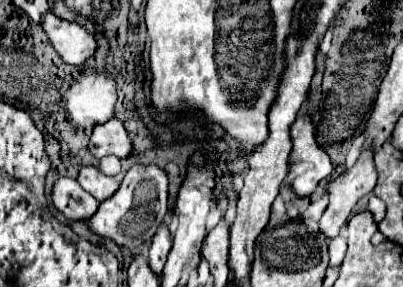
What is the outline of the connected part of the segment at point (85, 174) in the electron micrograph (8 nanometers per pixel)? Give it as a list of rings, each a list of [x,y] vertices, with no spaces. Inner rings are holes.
[[[83,167],[79,171],[79,175],[77,175],[77,181],[97,201],[105,201],[105,199],[109,199],[117,191],[117,181],[111,179],[111,177],[107,177],[107,175],[103,175],[95,167]]]

